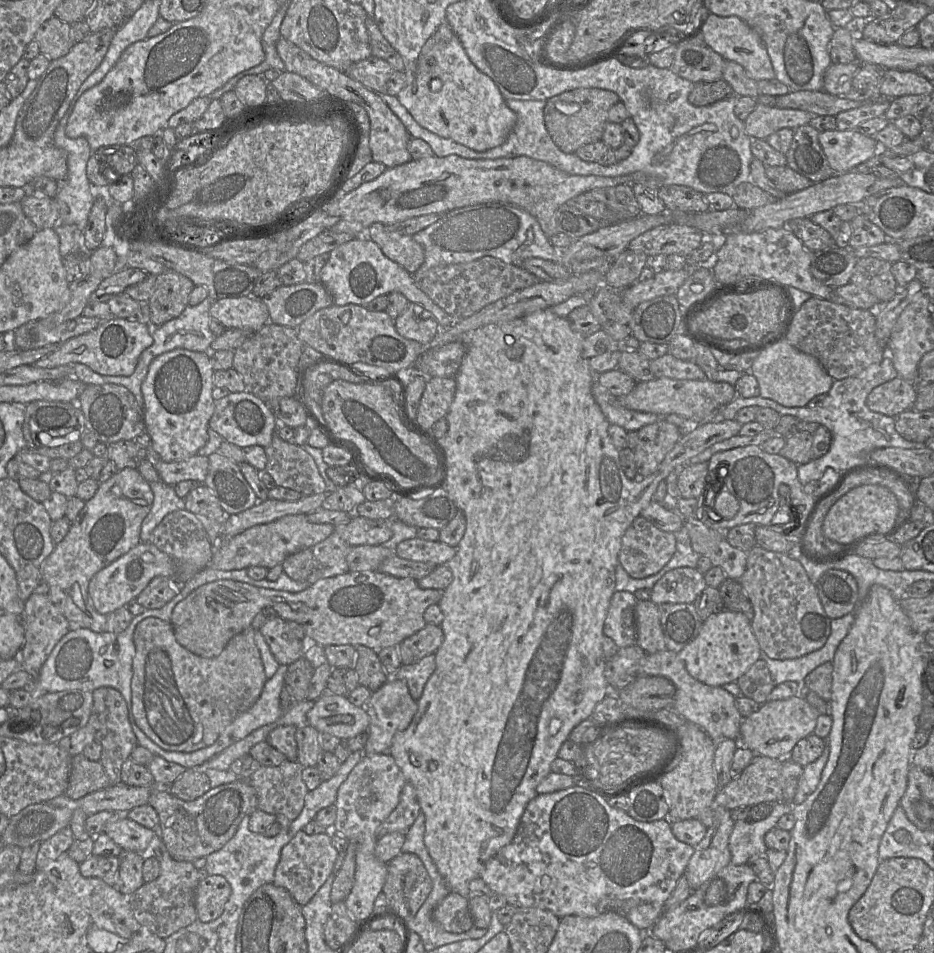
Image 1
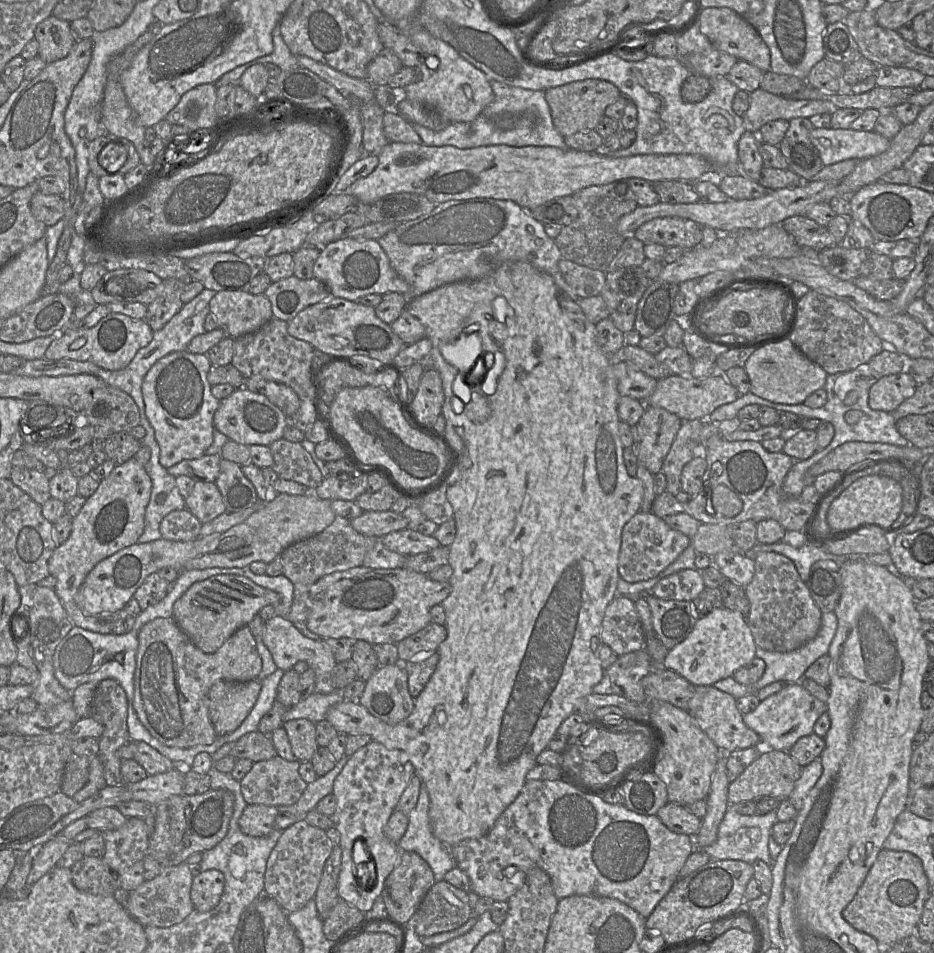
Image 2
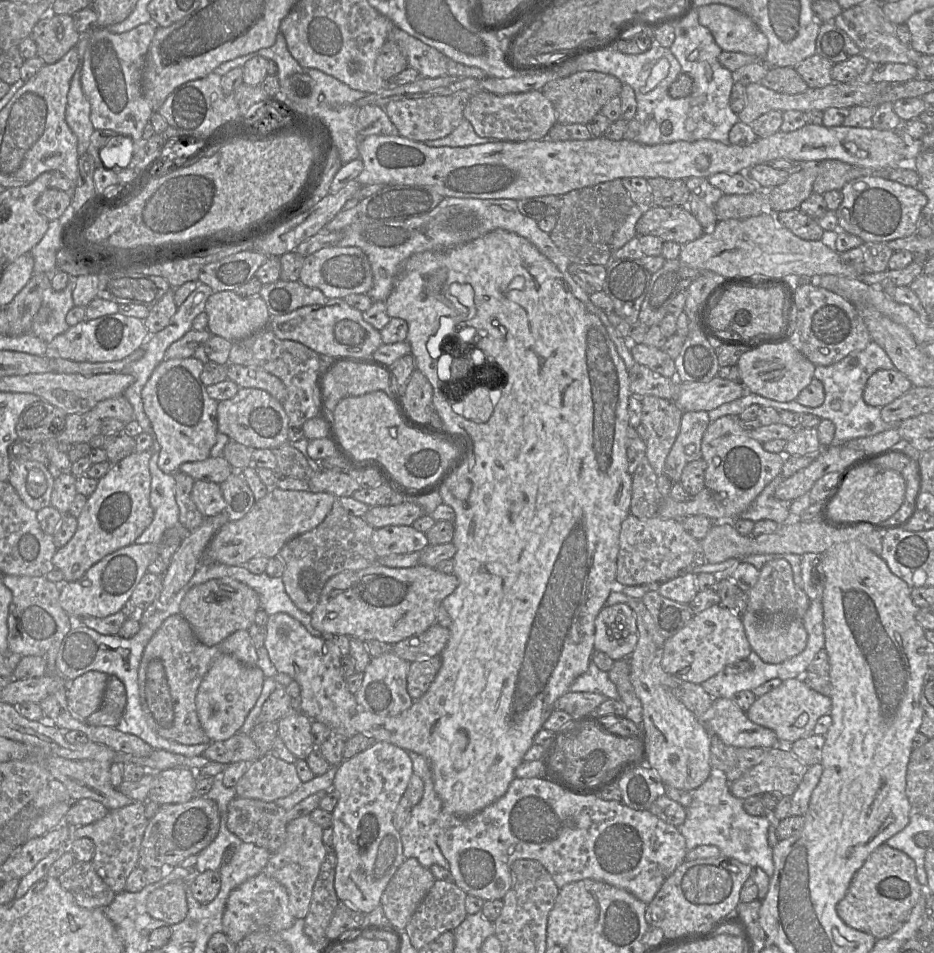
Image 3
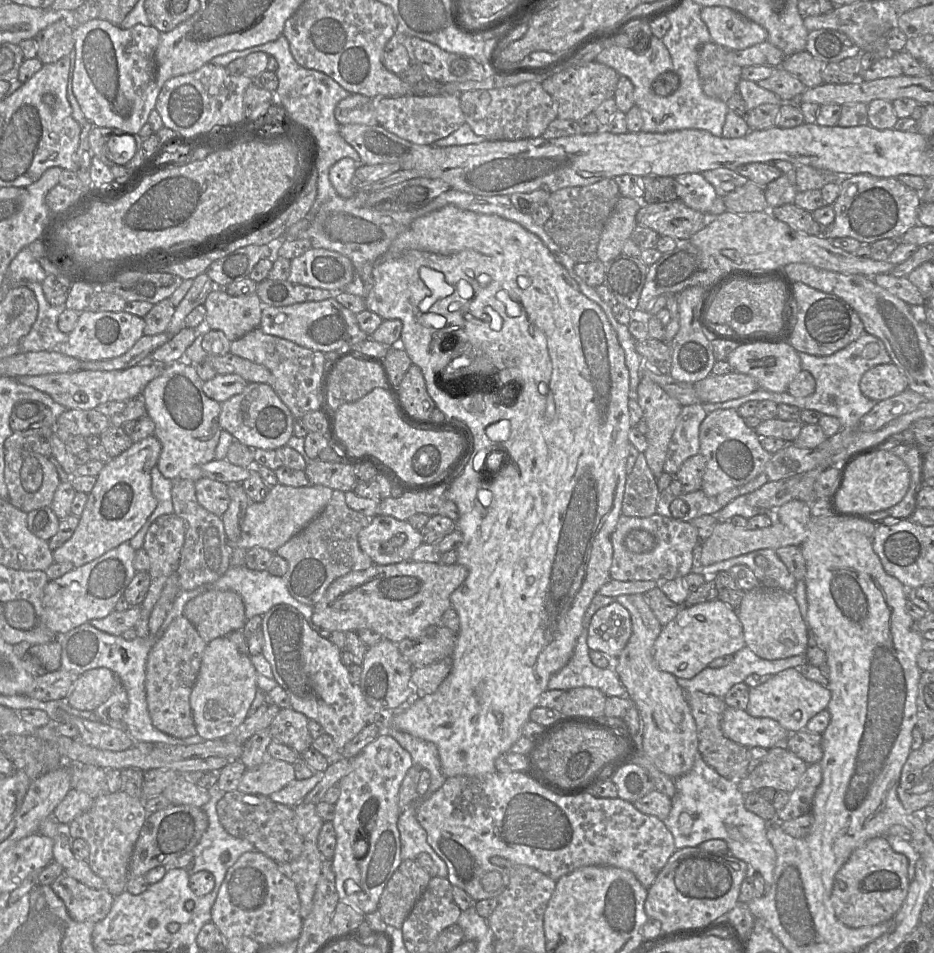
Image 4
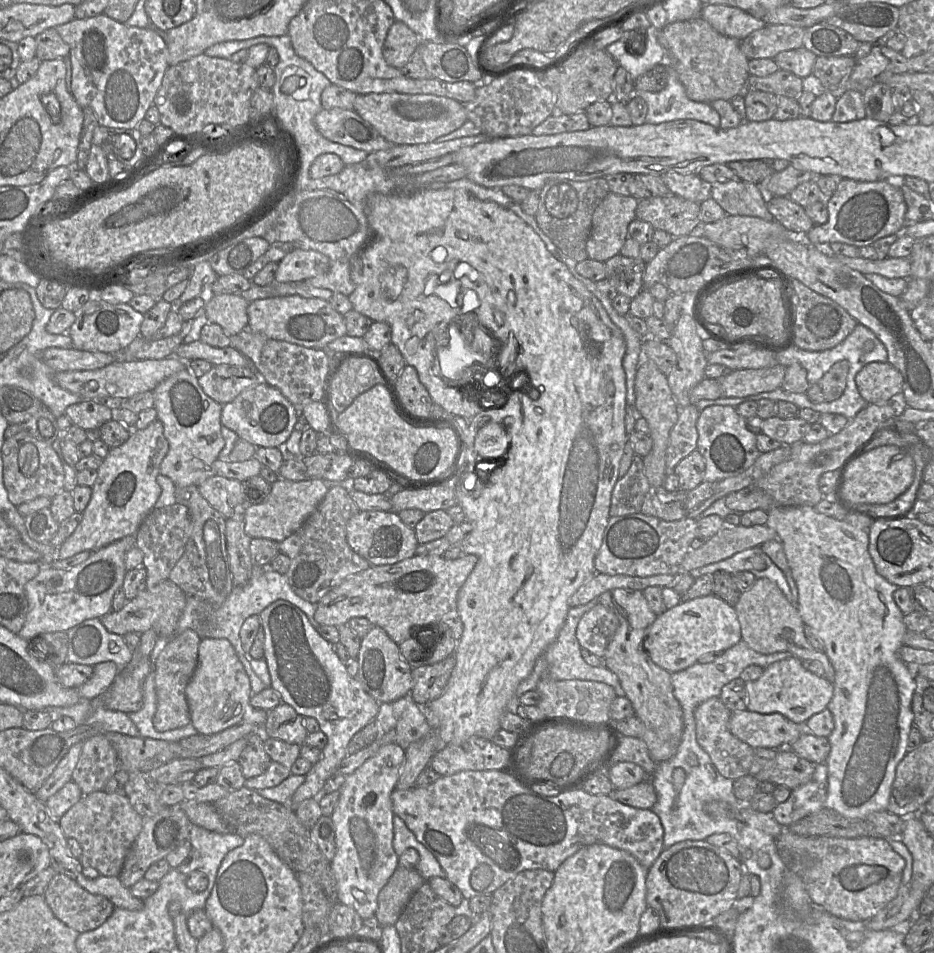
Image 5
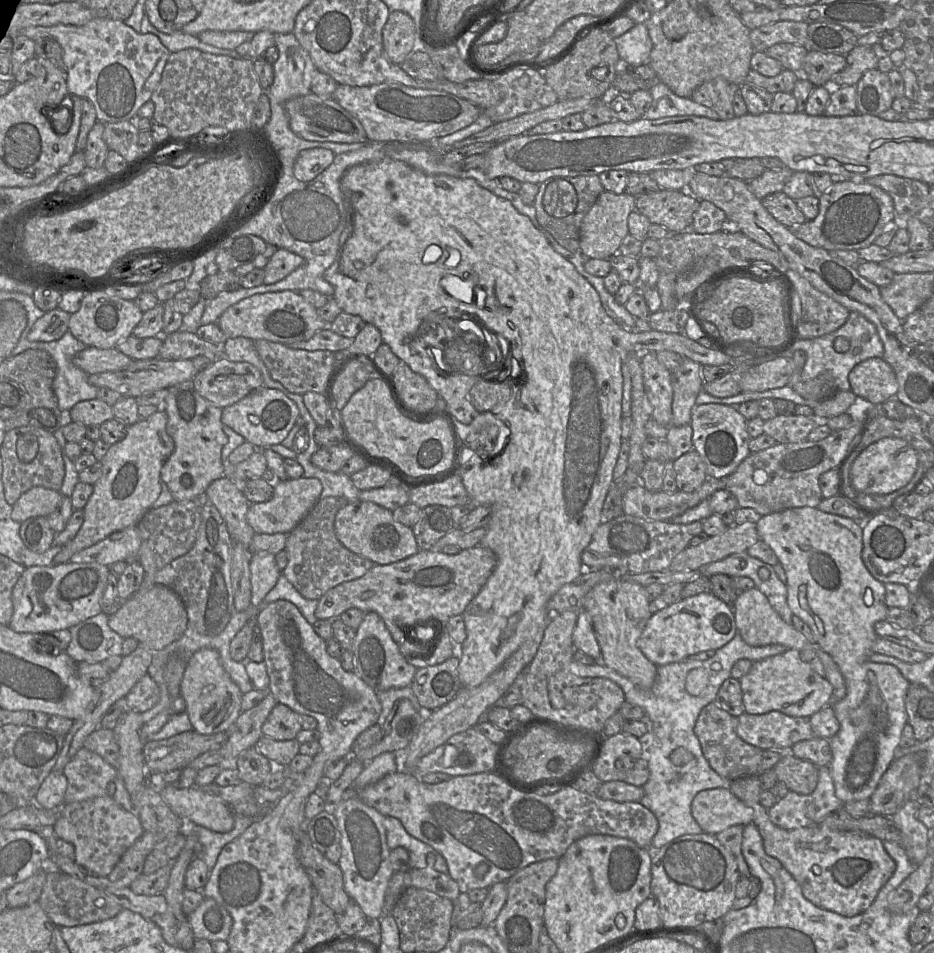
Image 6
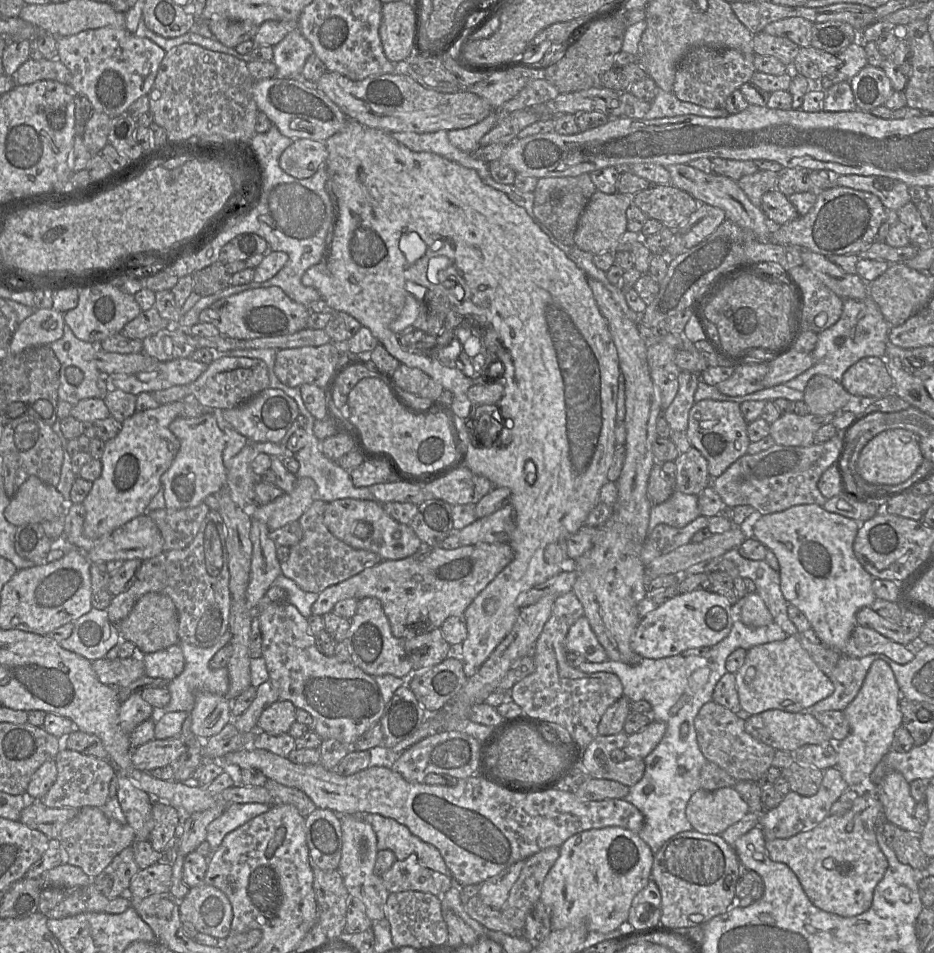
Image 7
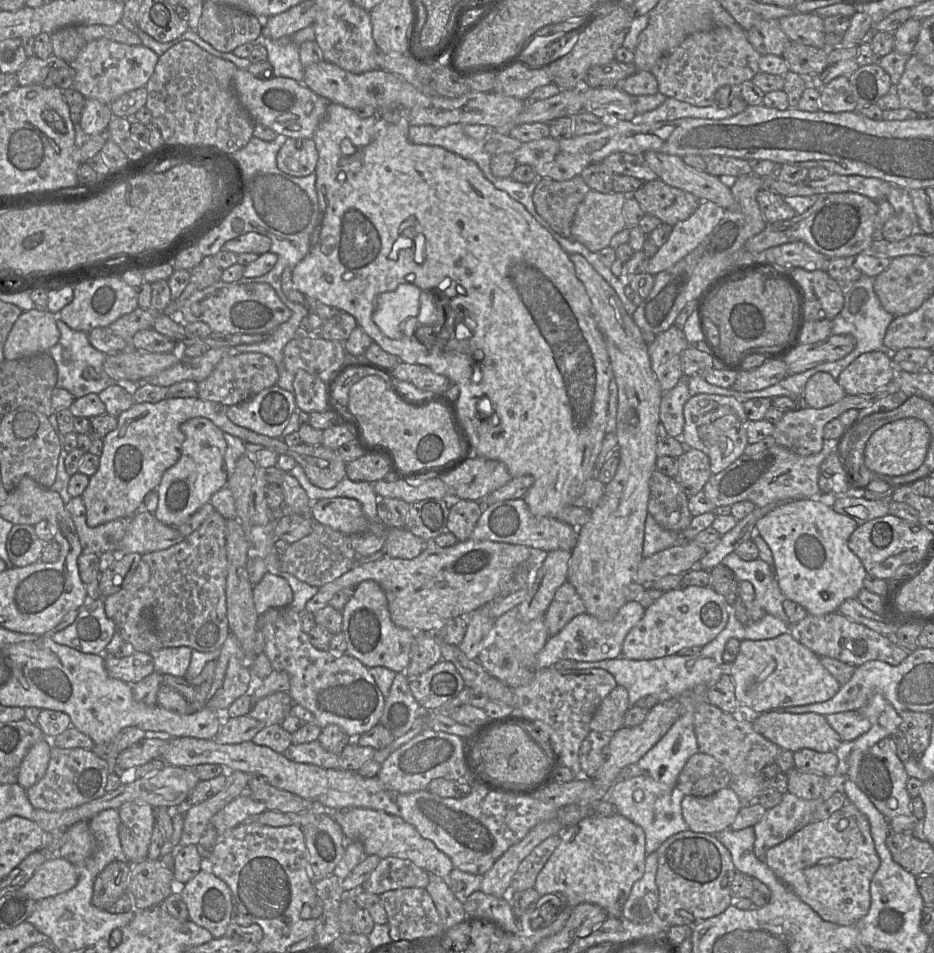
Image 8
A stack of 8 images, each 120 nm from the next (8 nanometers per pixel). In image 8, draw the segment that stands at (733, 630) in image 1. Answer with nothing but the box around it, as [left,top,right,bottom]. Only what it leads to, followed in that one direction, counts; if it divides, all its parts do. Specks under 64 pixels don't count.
[622,586,727,660]

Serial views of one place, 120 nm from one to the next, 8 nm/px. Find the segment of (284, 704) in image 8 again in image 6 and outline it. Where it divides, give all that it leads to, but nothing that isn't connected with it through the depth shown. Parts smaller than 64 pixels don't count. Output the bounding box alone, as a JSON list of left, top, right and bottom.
[262,703,303,741]

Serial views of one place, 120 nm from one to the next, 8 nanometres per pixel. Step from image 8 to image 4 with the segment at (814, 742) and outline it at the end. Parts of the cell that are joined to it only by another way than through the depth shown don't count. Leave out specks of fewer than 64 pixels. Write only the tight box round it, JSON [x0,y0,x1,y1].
[721,707,790,749]

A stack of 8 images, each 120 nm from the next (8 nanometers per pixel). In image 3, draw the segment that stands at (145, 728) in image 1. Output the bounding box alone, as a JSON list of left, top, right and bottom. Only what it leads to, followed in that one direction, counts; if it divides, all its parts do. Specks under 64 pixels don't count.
[138,614,257,745]

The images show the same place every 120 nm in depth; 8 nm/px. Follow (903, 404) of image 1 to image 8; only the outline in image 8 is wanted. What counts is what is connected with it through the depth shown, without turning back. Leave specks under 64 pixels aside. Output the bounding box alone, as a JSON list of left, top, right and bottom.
[837,349,893,394]

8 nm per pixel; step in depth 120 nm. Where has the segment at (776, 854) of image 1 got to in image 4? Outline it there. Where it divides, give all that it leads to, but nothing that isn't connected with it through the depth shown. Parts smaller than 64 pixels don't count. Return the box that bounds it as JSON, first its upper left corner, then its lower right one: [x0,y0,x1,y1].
[663,755,777,893]

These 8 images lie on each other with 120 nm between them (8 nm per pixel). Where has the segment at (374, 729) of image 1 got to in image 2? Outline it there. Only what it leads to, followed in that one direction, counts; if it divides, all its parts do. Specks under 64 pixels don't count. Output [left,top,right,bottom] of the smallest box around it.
[358,663,415,725]

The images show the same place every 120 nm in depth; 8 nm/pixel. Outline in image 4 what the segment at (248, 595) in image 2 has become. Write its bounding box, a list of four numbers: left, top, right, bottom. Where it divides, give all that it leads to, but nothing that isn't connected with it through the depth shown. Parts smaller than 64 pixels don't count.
[183,590,247,643]

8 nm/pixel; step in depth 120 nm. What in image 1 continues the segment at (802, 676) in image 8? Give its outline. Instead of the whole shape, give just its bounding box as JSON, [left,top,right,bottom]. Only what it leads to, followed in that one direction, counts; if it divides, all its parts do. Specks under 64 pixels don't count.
[739,695,820,759]

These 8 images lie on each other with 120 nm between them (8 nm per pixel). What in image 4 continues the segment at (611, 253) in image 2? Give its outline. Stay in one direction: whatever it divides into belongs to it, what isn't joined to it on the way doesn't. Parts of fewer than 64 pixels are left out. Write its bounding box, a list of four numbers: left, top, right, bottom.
[543,178,620,264]

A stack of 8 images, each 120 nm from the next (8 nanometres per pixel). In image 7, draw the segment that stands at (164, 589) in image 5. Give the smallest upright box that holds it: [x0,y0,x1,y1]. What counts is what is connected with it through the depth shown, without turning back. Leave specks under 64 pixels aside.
[117,592,179,655]

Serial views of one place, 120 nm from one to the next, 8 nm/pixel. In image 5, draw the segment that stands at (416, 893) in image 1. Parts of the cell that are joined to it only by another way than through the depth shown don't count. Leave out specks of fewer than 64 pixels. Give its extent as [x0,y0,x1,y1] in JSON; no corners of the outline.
[375,866,425,926]

